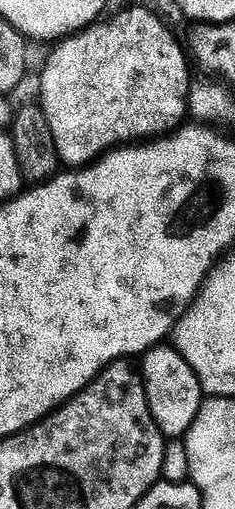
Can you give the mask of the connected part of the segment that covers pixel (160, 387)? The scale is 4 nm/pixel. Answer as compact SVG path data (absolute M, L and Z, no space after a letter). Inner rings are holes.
M166 343L149 349L141 361L140 372L142 382L146 385L148 407L156 419L158 430L167 439L185 438L196 415L202 410L204 400L202 384L196 371L192 371L184 355L180 355L177 349Z

